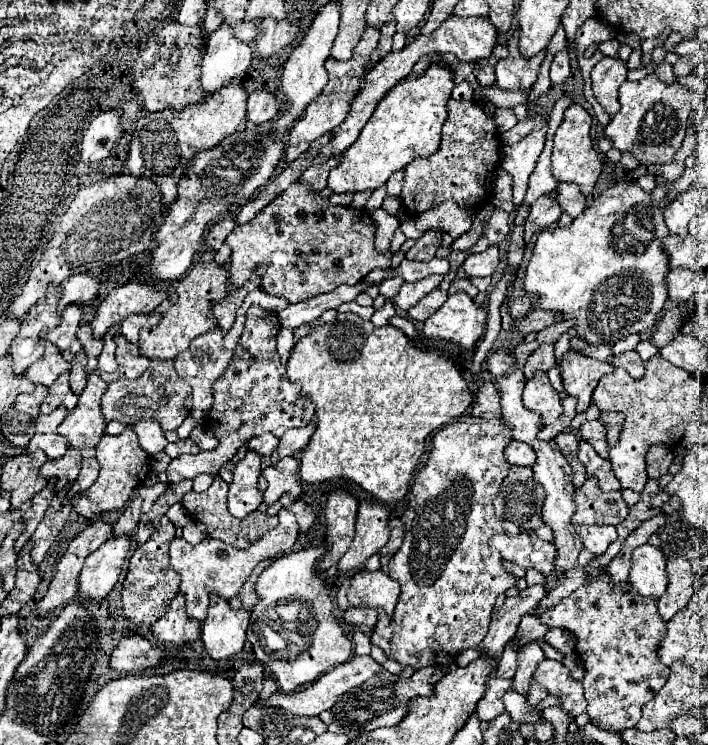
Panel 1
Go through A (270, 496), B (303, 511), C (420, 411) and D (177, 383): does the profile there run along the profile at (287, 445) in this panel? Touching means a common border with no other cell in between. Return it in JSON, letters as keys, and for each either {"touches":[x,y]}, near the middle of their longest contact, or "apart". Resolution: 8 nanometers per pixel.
{"A":{"touches":[283,458]},"B":"apart","C":{"touches":[309,438]},"D":"apart"}

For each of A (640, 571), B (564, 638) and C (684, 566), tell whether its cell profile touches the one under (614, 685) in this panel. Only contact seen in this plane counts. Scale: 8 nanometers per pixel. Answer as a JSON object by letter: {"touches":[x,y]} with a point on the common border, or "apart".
{"A":{"touches":[640,593]},"B":{"touches":[568,632]},"C":{"touches":[659,612]}}

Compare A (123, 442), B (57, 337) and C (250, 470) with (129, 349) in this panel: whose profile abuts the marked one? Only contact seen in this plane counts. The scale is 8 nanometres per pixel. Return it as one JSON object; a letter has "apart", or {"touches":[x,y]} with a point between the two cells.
{"A":"apart","B":"apart","C":"apart"}

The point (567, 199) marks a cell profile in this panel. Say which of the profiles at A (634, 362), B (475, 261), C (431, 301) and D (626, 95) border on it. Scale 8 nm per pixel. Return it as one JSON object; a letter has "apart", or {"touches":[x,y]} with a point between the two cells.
{"A":"apart","B":"apart","C":"apart","D":"apart"}

